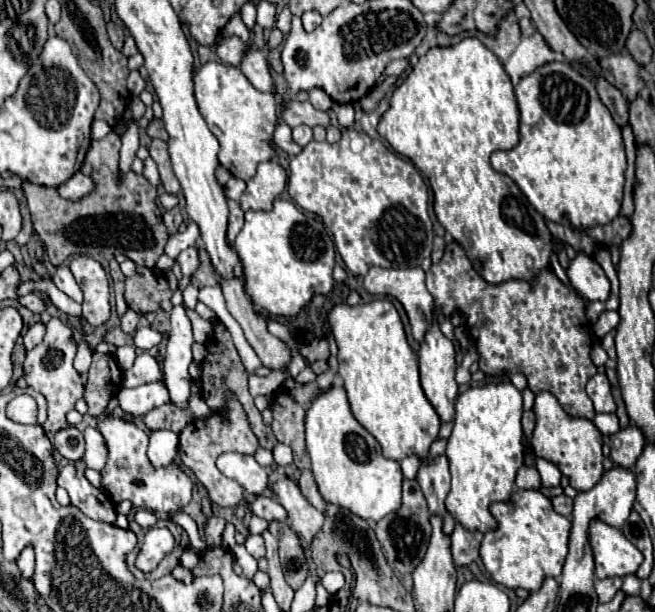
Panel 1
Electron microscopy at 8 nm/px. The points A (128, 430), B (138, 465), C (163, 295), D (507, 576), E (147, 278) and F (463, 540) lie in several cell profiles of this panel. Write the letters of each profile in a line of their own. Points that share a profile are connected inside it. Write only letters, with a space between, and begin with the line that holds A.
A B
C E
D
F

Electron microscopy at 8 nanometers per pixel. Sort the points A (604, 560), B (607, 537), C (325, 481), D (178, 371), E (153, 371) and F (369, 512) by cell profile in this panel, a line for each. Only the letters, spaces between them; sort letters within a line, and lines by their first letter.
A B
C F
D
E

